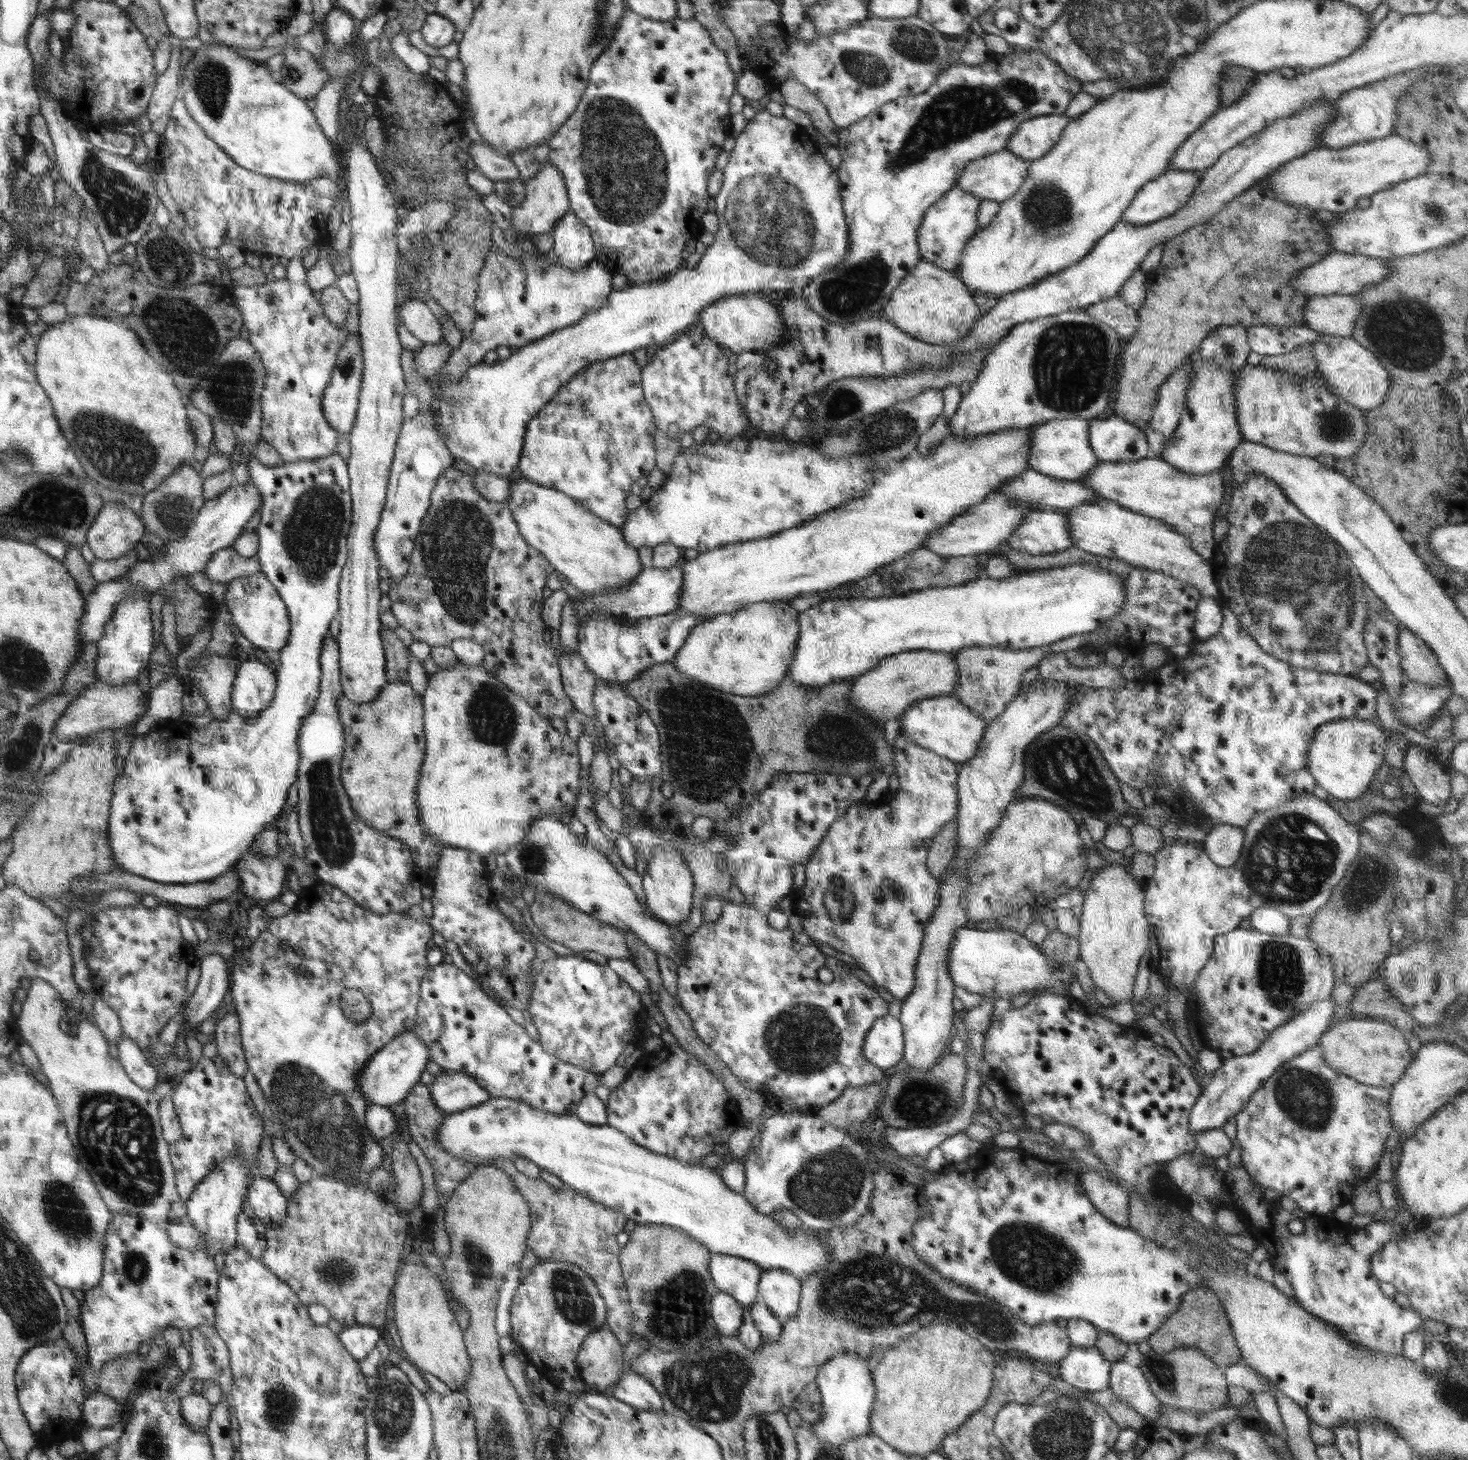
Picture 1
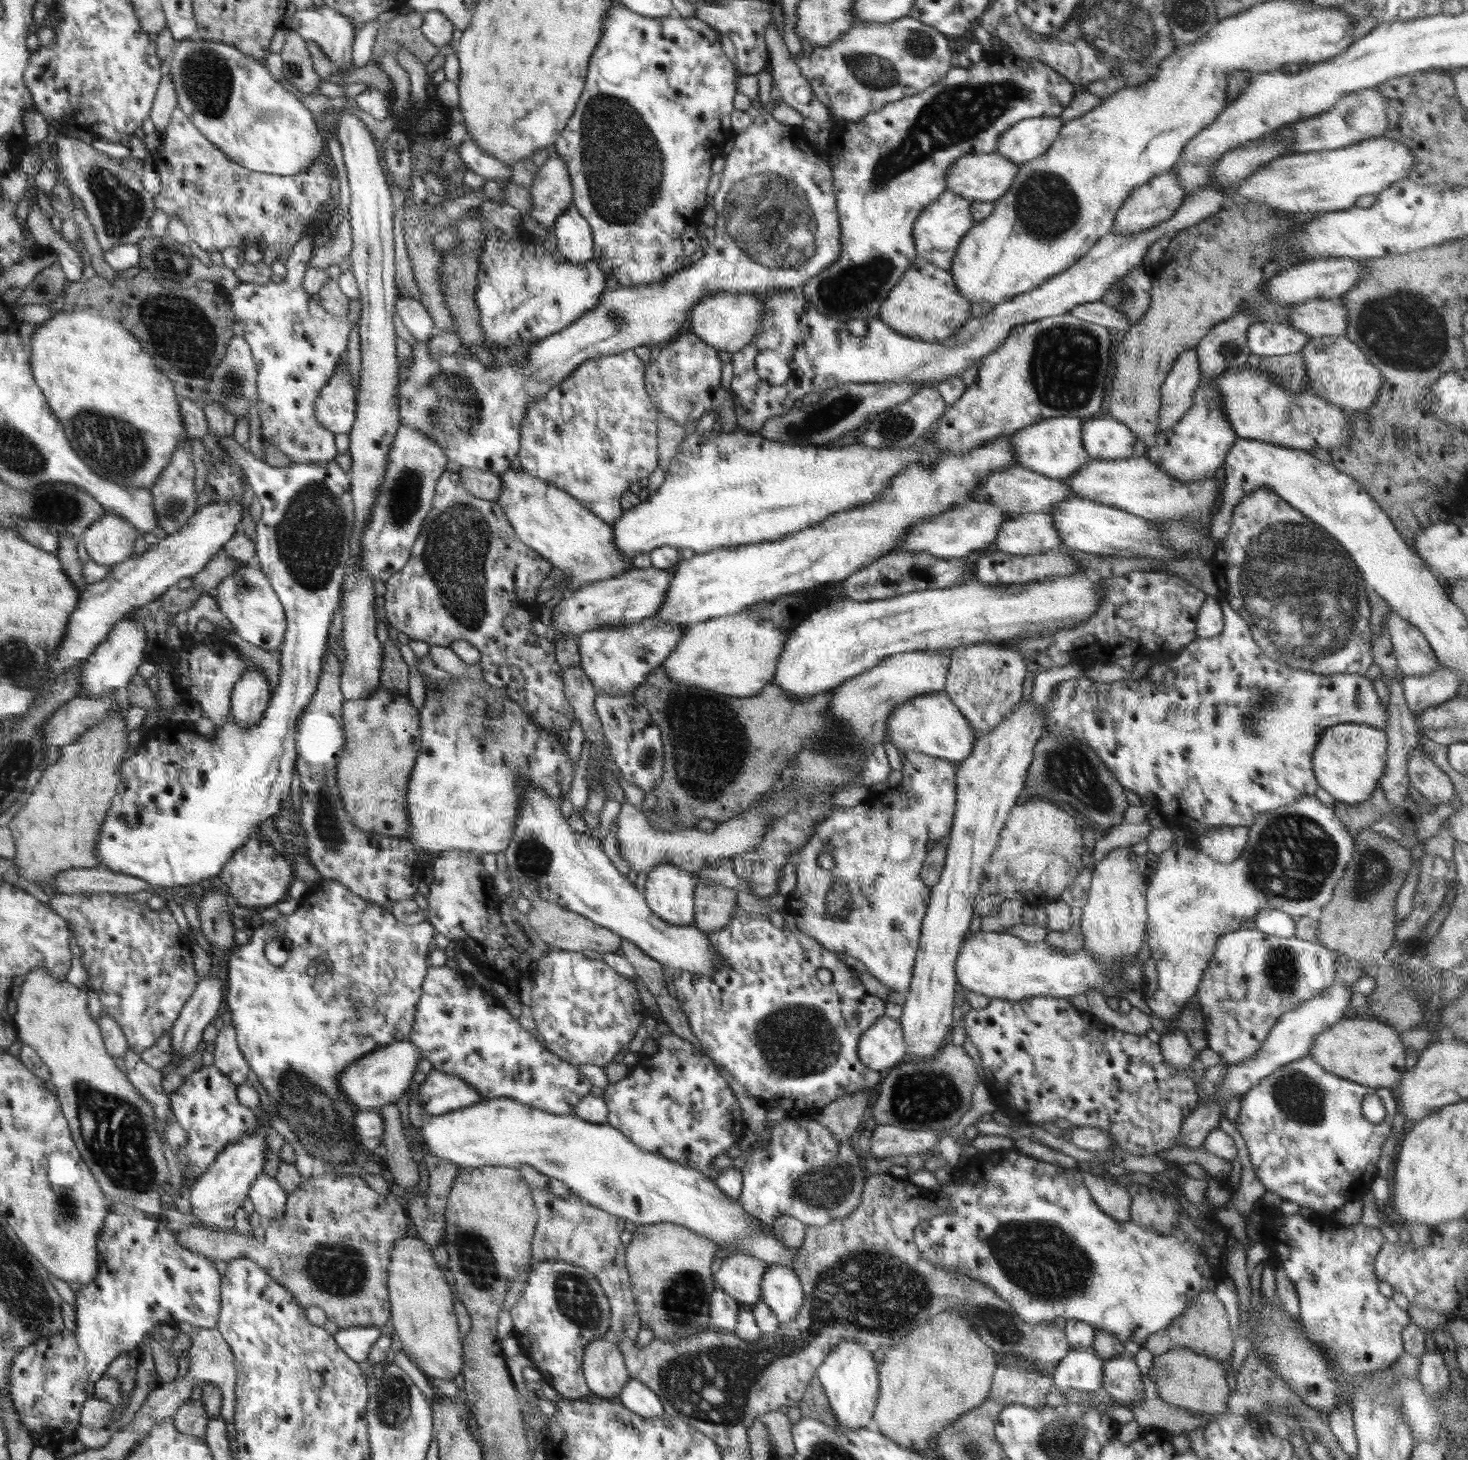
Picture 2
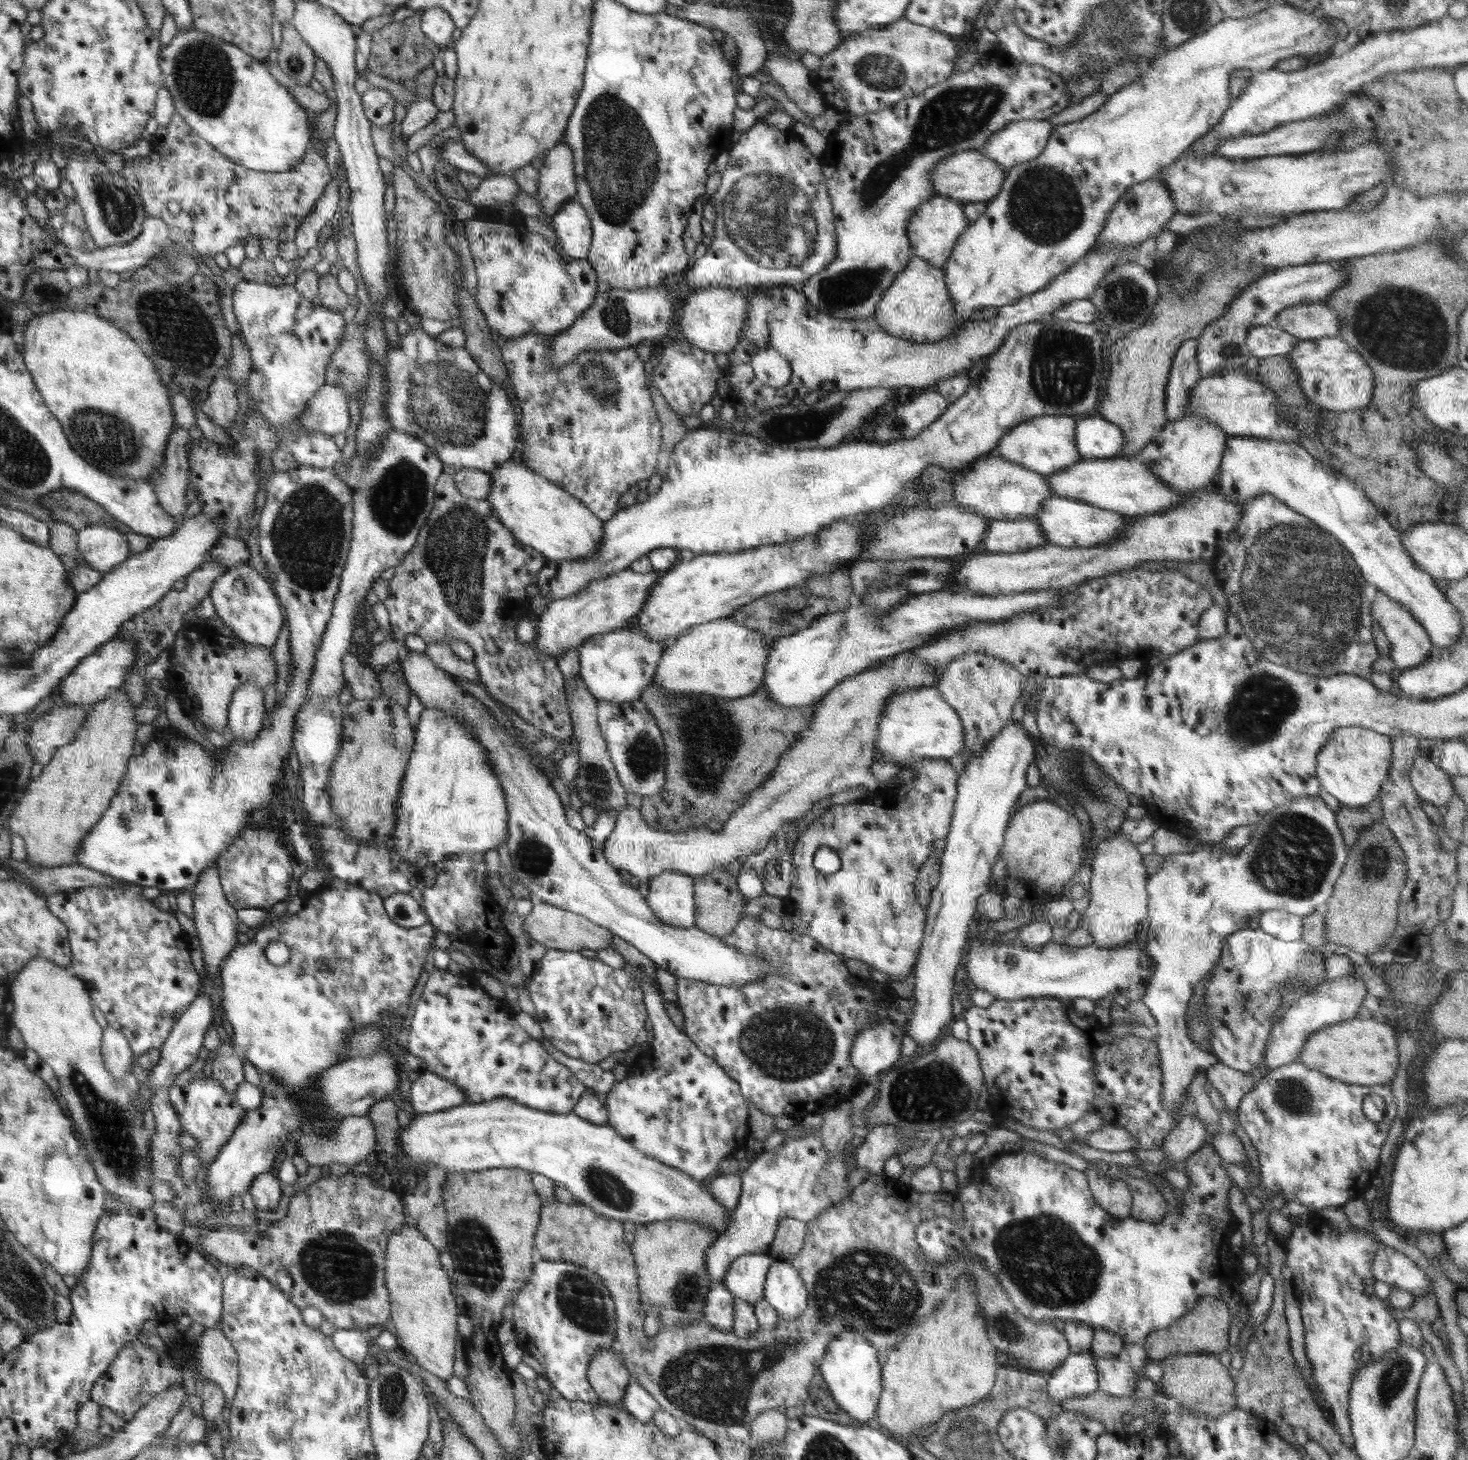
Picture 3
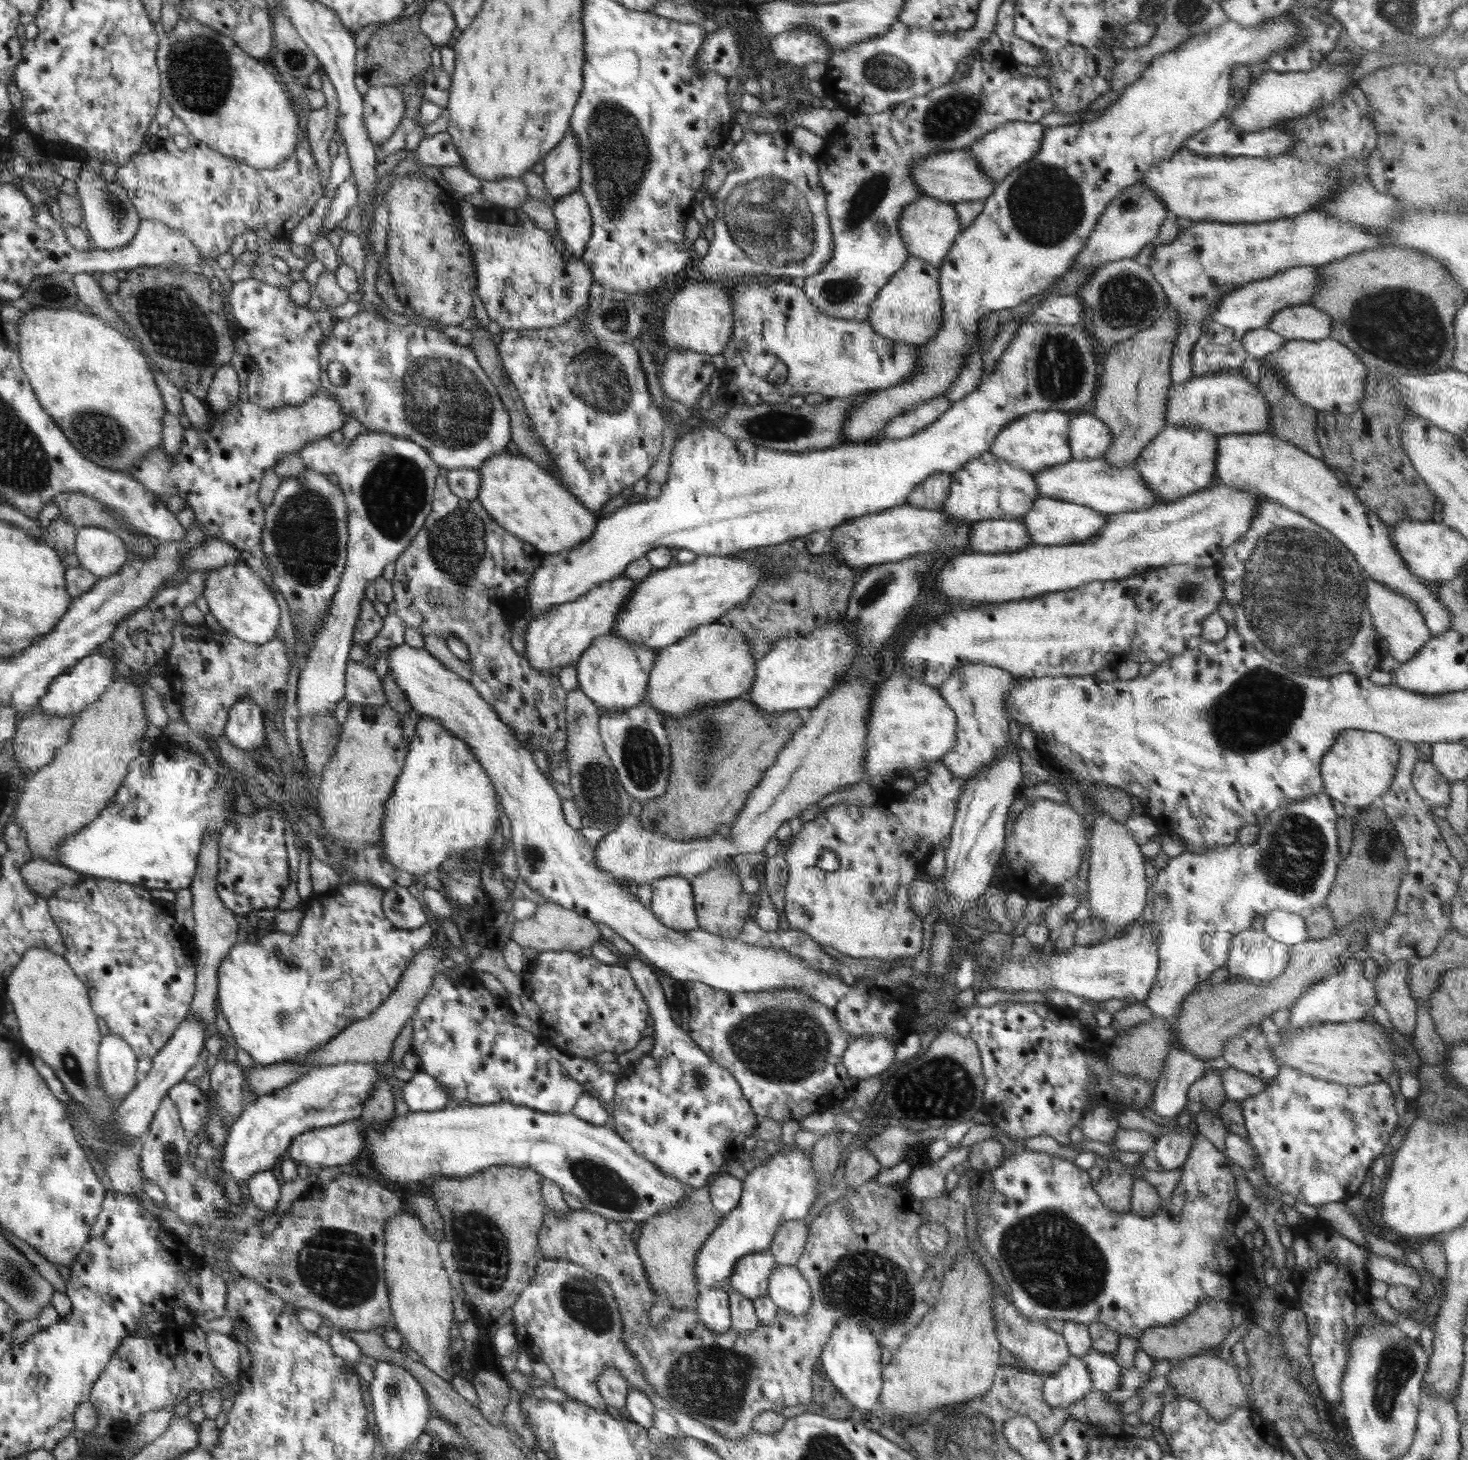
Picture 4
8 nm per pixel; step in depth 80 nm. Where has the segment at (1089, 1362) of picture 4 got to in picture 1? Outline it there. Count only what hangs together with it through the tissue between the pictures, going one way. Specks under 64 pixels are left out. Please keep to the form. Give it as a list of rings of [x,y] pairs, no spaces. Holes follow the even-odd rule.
[[[1127,1360],[1112,1362],[1109,1389],[1148,1421],[1152,1421],[1152,1424],[1159,1417],[1163,1405],[1150,1390],[1138,1364]]]

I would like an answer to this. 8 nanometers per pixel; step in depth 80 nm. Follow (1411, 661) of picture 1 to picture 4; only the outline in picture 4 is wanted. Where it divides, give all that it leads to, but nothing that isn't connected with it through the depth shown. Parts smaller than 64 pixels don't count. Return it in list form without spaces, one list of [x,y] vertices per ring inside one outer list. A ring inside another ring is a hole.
[[[1364,577],[1368,590],[1368,613],[1371,616],[1374,629],[1388,642],[1390,655],[1398,661],[1398,665],[1410,662],[1410,658],[1414,658],[1418,654],[1417,652],[1421,650],[1422,645],[1431,640],[1430,630],[1424,624],[1420,610],[1416,608],[1416,604],[1412,600],[1394,592],[1393,588],[1387,587],[1377,580]]]

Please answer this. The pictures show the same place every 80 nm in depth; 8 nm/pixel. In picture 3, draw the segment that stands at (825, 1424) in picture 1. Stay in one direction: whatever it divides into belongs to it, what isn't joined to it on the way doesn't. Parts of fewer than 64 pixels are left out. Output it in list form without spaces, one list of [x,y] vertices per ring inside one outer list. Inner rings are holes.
[[[854,1331],[841,1333],[827,1346],[818,1372],[826,1381],[838,1406],[853,1418],[856,1424],[868,1424],[875,1419],[879,1396],[882,1392],[882,1369],[874,1345]]]

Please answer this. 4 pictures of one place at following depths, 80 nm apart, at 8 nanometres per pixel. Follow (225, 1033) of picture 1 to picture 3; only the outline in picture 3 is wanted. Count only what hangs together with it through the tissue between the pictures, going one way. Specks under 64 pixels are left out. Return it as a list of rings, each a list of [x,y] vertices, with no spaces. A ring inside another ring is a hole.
[[[232,1038],[229,1039],[228,1043],[221,1042],[214,1053],[216,1053],[216,1058],[212,1065],[212,1077],[222,1082],[226,1093],[234,1095],[236,1089],[245,1082],[242,1057],[232,1043]]]

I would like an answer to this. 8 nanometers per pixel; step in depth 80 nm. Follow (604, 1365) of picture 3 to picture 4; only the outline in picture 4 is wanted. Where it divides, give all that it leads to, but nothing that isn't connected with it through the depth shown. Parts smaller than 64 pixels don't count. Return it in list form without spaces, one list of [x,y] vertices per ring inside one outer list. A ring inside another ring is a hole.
[[[609,1364],[607,1368],[603,1368],[603,1372],[597,1378],[597,1387],[608,1408],[614,1407],[625,1413],[626,1399],[630,1388],[627,1380],[615,1366]]]

